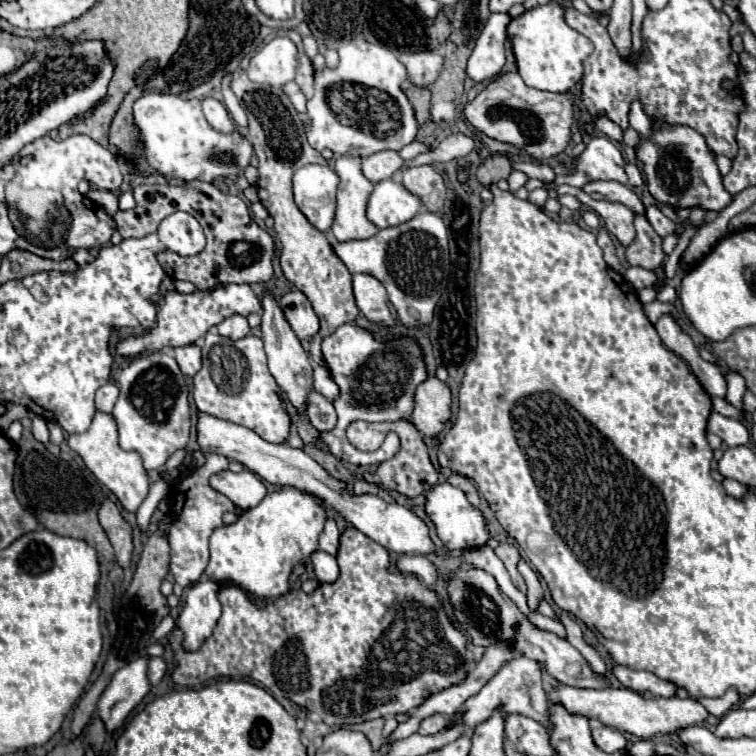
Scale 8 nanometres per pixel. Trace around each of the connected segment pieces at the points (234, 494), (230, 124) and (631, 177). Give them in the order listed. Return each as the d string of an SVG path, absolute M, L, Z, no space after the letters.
M244 469L240 473L232 473L232 471L216 473L210 479L210 485L218 493L226 495L242 511L252 509L254 505L258 505L258 501L262 501L268 493L264 483L248 469Z
M204 99L202 101L202 111L204 111L204 117L206 117L206 121L212 129L216 129L220 133L232 133L236 129L232 117L228 115L226 107L220 101Z
M628 163L626 165L626 175L628 175L628 185L630 187L642 187L644 185L644 177L642 177L642 173L640 173L640 169L636 165Z

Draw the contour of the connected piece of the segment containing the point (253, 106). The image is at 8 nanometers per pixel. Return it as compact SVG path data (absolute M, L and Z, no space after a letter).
M240 65L240 69L234 71L230 89L238 97L238 101L244 105L248 115L248 139L254 145L254 153L258 157L258 197L262 205L268 209L270 217L274 219L274 231L282 243L280 249L280 265L284 271L284 277L300 289L312 303L314 313L320 319L320 331L310 341L310 355L314 363L320 363L322 367L328 367L320 343L324 337L334 333L340 325L352 323L358 317L358 307L354 303L352 295L352 275L346 269L346 265L338 259L338 255L332 253L332 245L326 237L326 233L314 229L310 221L306 221L304 213L298 209L292 197L290 181L294 175L294 165L298 163L322 163L328 165L328 161L310 147L306 139L306 131L302 127L302 121L298 117L298 111L294 109L290 97L284 93L284 89L276 89L272 85L260 85L246 77L246 67Z

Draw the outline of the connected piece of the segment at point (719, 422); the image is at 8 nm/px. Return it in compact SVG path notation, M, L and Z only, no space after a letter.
M712 413L708 421L708 431L716 433L726 447L738 447L738 445L750 445L750 431L740 421L734 421L730 417L722 417L720 413Z

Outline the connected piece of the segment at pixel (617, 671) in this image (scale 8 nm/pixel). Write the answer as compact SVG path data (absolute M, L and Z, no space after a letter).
M616 665L612 673L624 687L634 689L638 693L652 693L654 697L674 697L678 691L678 687L672 681L664 681L648 671L630 671L628 667Z

